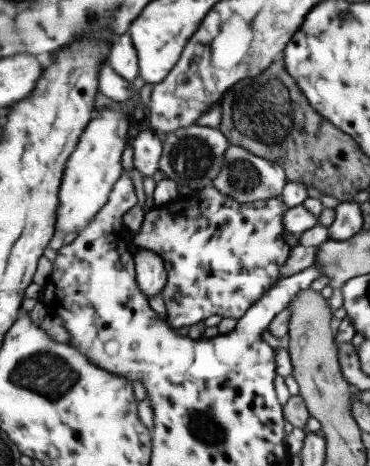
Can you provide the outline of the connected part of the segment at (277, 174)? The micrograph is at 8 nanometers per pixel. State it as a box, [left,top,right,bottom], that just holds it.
[212,142,288,203]

